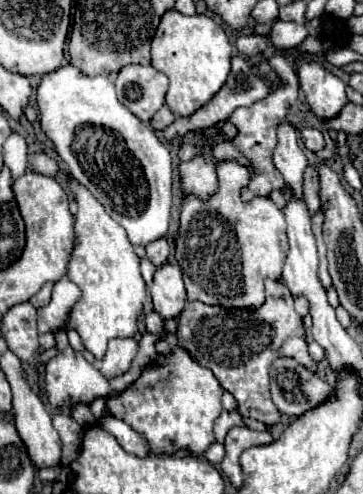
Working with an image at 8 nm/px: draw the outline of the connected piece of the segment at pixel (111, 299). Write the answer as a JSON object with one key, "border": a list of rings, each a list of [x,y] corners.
{"border":[[[67,176],[67,186],[77,202],[77,216],[75,216],[77,242],[71,252],[67,276],[71,282],[75,282],[81,288],[83,298],[73,306],[65,330],[75,328],[83,340],[83,346],[95,358],[101,358],[111,338],[135,334],[147,290],[139,272],[139,256],[133,252],[125,228],[121,228],[105,212],[105,208],[97,202],[97,198],[85,186],[81,186],[73,176]]]}

